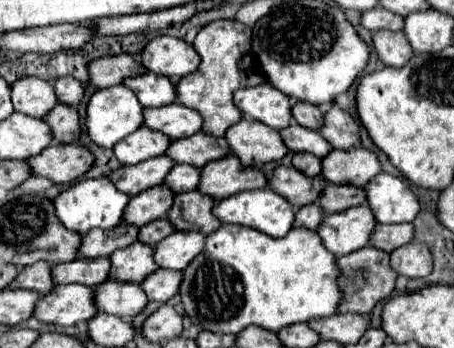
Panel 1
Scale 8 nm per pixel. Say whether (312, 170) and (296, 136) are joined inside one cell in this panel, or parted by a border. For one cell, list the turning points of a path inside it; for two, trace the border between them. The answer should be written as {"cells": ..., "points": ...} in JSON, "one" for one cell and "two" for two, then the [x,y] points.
{"cells":"two","points":[[295,154],[299,152],[308,152],[312,155],[316,155],[316,157],[319,157],[323,160]]}

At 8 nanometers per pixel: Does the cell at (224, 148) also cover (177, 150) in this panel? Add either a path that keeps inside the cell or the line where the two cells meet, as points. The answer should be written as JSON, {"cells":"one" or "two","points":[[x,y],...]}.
{"cells":"one","points":[[192,155]]}

